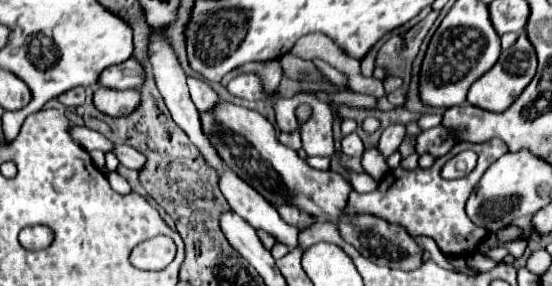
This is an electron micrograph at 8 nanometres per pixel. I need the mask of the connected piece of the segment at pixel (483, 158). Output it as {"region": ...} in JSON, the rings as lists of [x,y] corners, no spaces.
{"region":[[[492,138],[488,142],[482,144],[472,144],[472,142],[460,142],[452,148],[450,156],[456,156],[462,150],[474,150],[478,154],[478,164],[476,168],[460,180],[444,180],[440,176],[444,158],[438,158],[436,164],[428,170],[404,170],[404,168],[396,168],[390,170],[390,174],[378,184],[378,188],[372,194],[358,194],[352,192],[348,198],[348,204],[344,208],[346,216],[362,216],[362,214],[372,214],[376,218],[382,218],[390,224],[400,224],[402,228],[406,228],[406,232],[412,238],[420,238],[420,236],[428,236],[436,242],[436,246],[440,248],[442,254],[446,254],[448,258],[456,258],[456,256],[472,256],[476,254],[478,246],[484,242],[486,238],[486,230],[478,228],[476,224],[472,224],[464,212],[464,204],[470,196],[470,192],[474,190],[474,186],[478,184],[478,180],[482,178],[482,174],[488,170],[488,166],[492,162],[496,162],[502,154],[508,152],[508,146],[500,140],[500,138]]]}

